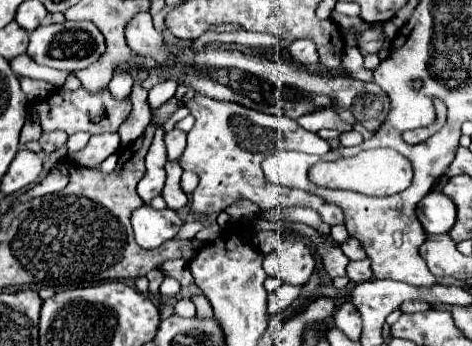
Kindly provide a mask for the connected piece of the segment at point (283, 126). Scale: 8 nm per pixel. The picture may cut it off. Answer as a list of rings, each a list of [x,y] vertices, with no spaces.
[[[195,95],[189,103],[191,115],[195,117],[193,129],[187,133],[187,147],[181,153],[179,165],[185,171],[193,171],[199,175],[199,187],[193,191],[193,203],[191,209],[197,213],[219,213],[227,209],[229,205],[249,199],[257,207],[265,211],[273,209],[287,209],[287,207],[309,207],[319,213],[319,217],[327,225],[339,225],[343,223],[343,213],[337,205],[329,205],[321,201],[321,197],[297,191],[297,189],[285,189],[275,187],[265,181],[261,173],[261,161],[277,147],[281,149],[297,149],[303,153],[325,153],[325,139],[321,139],[317,133],[301,129],[293,119],[289,117],[277,117],[269,113],[261,113],[249,107],[243,107],[239,103],[229,101],[215,101],[203,95]]]

